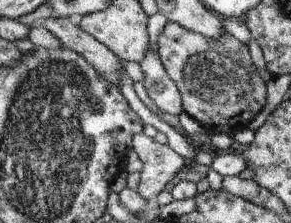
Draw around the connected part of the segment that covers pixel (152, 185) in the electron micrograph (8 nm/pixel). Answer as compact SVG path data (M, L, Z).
M144 133L132 137L131 148L143 162L136 191L149 204L154 203L155 197L167 187L167 183L176 174L191 167L170 146L161 144Z

